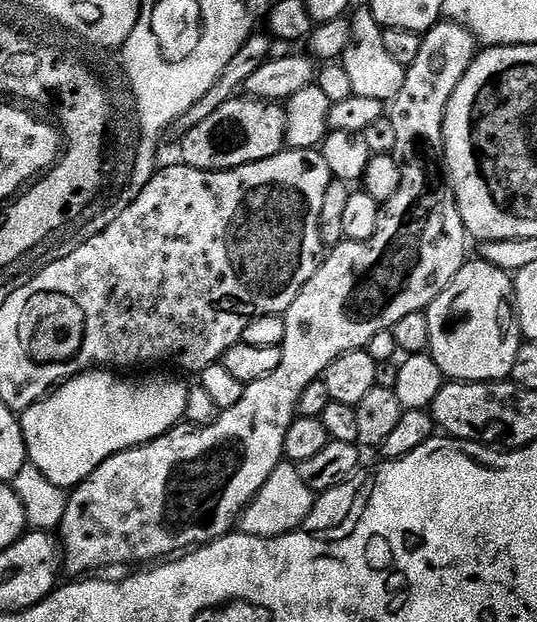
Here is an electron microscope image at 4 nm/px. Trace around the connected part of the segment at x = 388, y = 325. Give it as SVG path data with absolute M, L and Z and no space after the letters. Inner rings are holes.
M441 21L422 36L417 59L407 67L405 85L401 85L401 93L397 93L397 97L390 100L389 103L389 118L397 133L393 154L402 164L403 180L401 181L401 189L397 189L397 193L393 193L390 201L382 204L377 221L377 233L373 233L373 237L369 237L369 241L348 239L338 243L336 247L330 248L329 254L320 262L318 269L313 273L313 277L309 277L309 281L303 286L301 293L293 301L293 305L289 305L289 309L283 315L285 337L283 338L281 365L277 365L277 369L273 369L273 373L269 373L269 377L261 377L261 381L246 384L241 401L237 401L237 405L233 405L233 409L220 411L215 423L210 423L204 427L180 425L174 427L172 431L167 431L161 437L157 437L151 443L142 443L139 447L131 447L127 451L117 453L106 459L101 465L97 465L97 469L93 469L93 473L88 479L81 481L74 487L68 494L65 517L61 517L61 525L57 532L57 542L61 548L61 567L66 574L67 571L71 574L68 576L86 577L91 572L102 571L104 568L115 568L123 564L146 564L150 561L149 559L155 559L151 561L163 561L168 557L178 556L188 549L211 543L223 535L232 534L234 527L231 526L234 523L236 526L240 522L243 511L251 503L251 498L265 485L265 481L269 481L273 469L277 469L277 465L284 462L285 433L291 422L297 418L301 393L305 393L305 389L309 389L311 383L326 375L329 365L333 365L333 361L337 361L337 357L341 357L350 351L364 350L367 343L373 341L373 337L377 337L377 333L391 330L397 325L397 321L401 321L401 317L407 316L408 313L426 311L429 304L451 284L453 277L457 277L457 273L469 259L469 255L467 255L469 236L461 221L461 213L457 209L455 192L451 190L448 180L445 178L444 168L441 166L443 159L443 122L449 101L453 97L457 85L461 85L461 77L469 69L469 65L473 65L476 54L477 40L475 35L469 33L469 29L465 29L456 23Z

